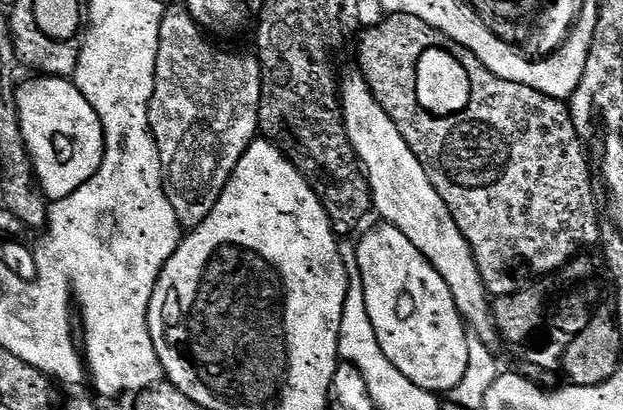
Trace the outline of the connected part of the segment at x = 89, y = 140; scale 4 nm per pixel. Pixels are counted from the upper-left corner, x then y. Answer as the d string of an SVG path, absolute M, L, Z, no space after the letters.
M29 77L29 79L24 83L24 81L18 82L17 84L17 105L18 105L18 125L22 127L23 141L26 142L26 148L29 150L30 161L33 162L34 173L37 177L37 183L41 187L42 193L45 195L46 199L49 201L56 201L62 199L63 197L71 197L71 193L75 193L75 189L79 189L79 185L83 185L87 181L91 181L91 177L95 177L95 173L99 169L99 165L103 161L103 153L105 152L105 130L103 125L99 121L99 113L95 113L95 109L91 109L91 101L87 101L87 97L83 97L83 93L77 88L76 83L73 82L72 78L69 77Z

